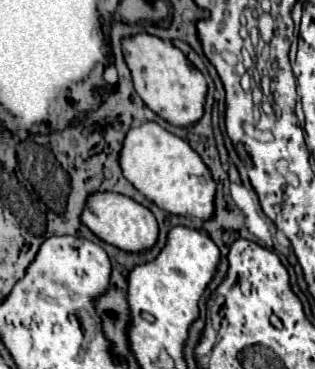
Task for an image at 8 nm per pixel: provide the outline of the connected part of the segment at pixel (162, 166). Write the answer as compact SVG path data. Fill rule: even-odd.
M144 122L128 130L120 150L120 168L124 178L138 192L170 214L208 220L214 212L216 184L202 158L188 146L188 142L164 130L156 122Z

